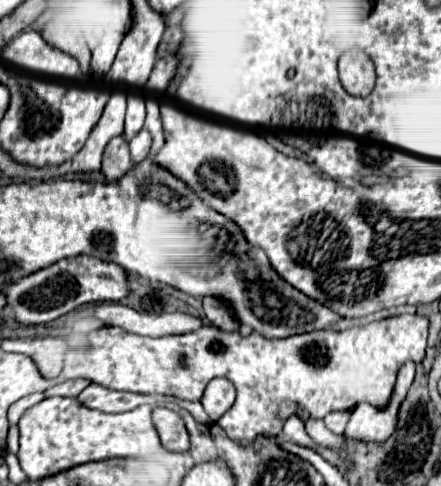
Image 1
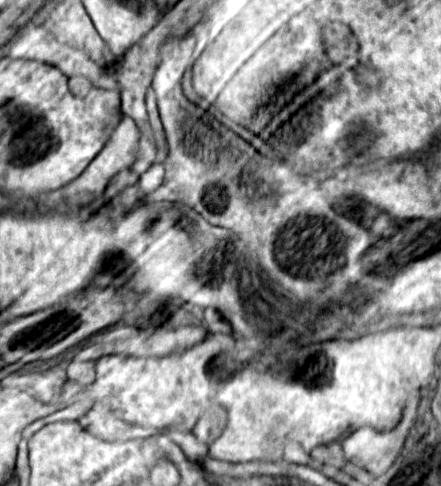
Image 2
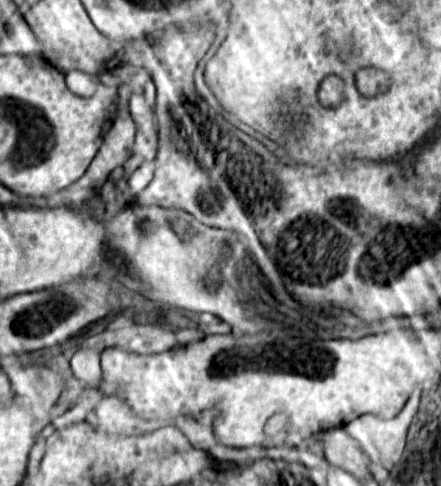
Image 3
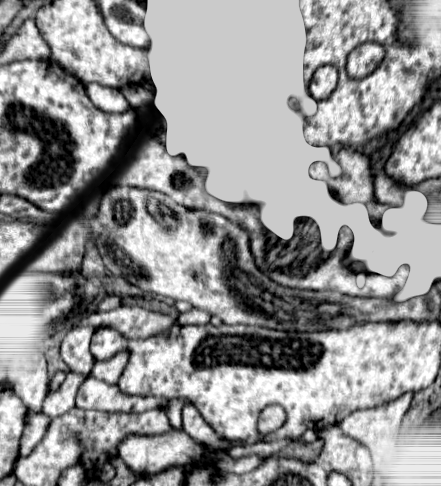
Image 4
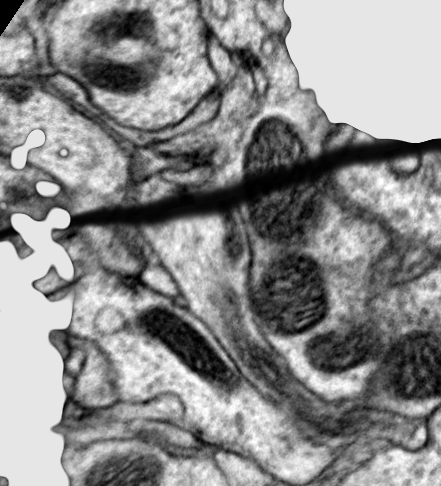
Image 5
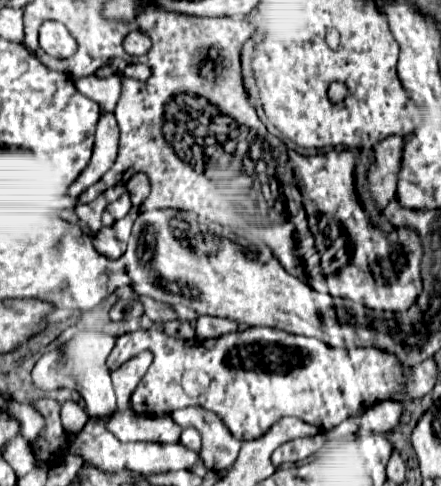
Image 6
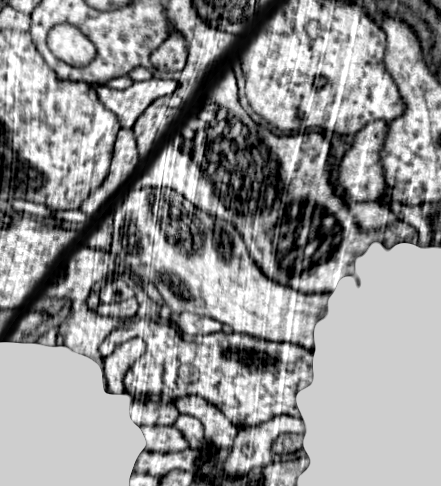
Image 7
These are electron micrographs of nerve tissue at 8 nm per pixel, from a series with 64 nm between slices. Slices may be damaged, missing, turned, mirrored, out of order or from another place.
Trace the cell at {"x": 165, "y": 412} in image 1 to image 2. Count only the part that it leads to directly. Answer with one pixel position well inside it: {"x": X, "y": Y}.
{"x": 167, "y": 476}

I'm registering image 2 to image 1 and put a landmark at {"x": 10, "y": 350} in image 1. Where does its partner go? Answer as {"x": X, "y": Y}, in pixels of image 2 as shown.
{"x": 10, "y": 382}

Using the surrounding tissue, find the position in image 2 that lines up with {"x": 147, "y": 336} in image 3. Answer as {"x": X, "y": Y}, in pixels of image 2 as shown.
{"x": 148, "y": 338}

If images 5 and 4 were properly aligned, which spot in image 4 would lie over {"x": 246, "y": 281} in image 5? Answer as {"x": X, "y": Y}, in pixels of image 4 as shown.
{"x": 256, "y": 257}

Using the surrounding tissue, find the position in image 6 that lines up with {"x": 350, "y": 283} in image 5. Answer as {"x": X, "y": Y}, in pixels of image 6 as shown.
{"x": 358, "y": 208}

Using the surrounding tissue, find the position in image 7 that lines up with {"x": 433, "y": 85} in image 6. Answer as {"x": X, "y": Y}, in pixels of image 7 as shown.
{"x": 422, "y": 75}

